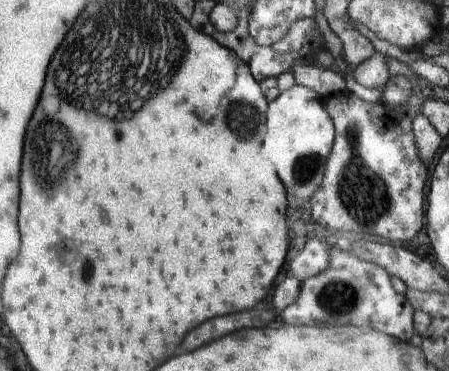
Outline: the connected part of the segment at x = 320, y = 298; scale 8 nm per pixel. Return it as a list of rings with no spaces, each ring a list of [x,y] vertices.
[[[331,247],[330,266],[322,274],[301,282],[301,291],[292,306],[282,314],[290,326],[370,326],[398,340],[410,340],[414,330],[413,309],[404,294],[394,291],[390,275],[381,266],[362,260],[350,252]]]

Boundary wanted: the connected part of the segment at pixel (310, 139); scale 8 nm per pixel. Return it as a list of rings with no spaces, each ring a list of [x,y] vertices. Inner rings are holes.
[[[296,83],[269,103],[266,126],[262,156],[274,164],[298,214],[298,202],[300,206],[308,205],[309,198],[323,181],[326,161],[335,141],[332,117],[324,108],[321,96]]]

